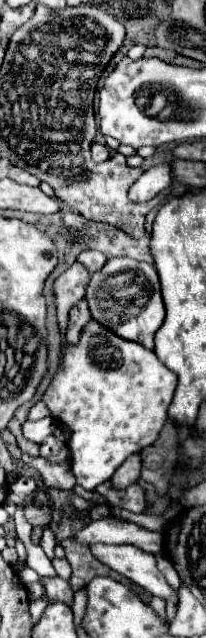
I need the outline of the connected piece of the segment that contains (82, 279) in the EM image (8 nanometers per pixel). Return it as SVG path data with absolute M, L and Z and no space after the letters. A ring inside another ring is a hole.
M74 262L54 282L60 334L66 334L66 330L68 330L68 314L70 314L72 306L76 306L76 302L80 302L86 296L88 282L90 282L90 274L88 274L88 270L84 270L84 266L80 262Z

